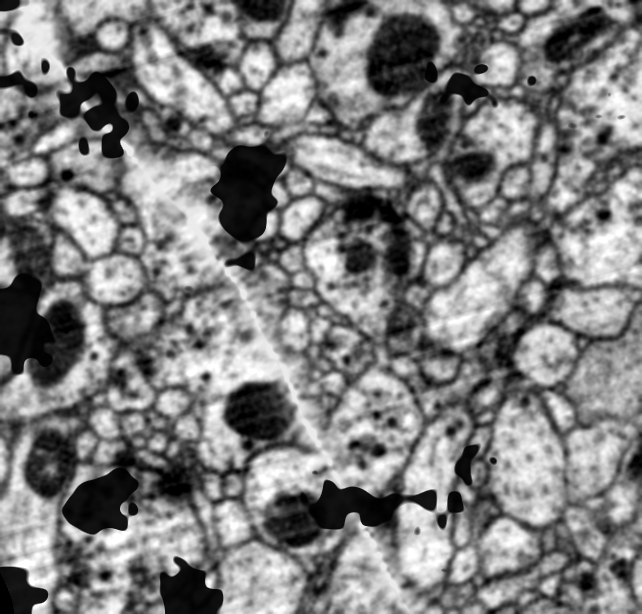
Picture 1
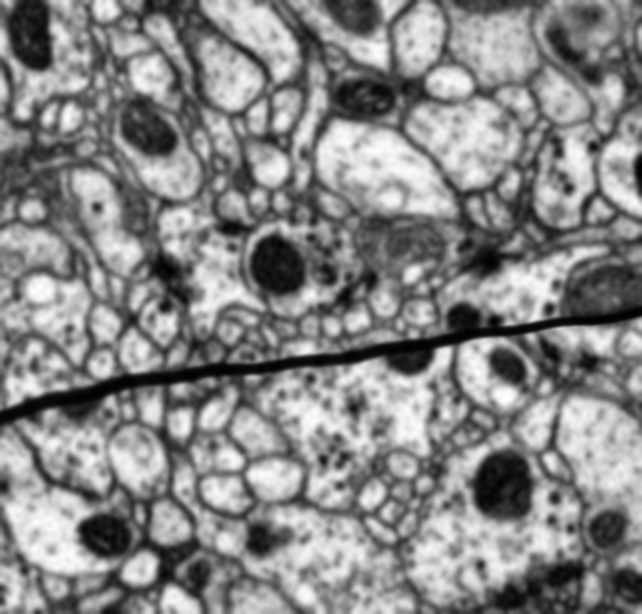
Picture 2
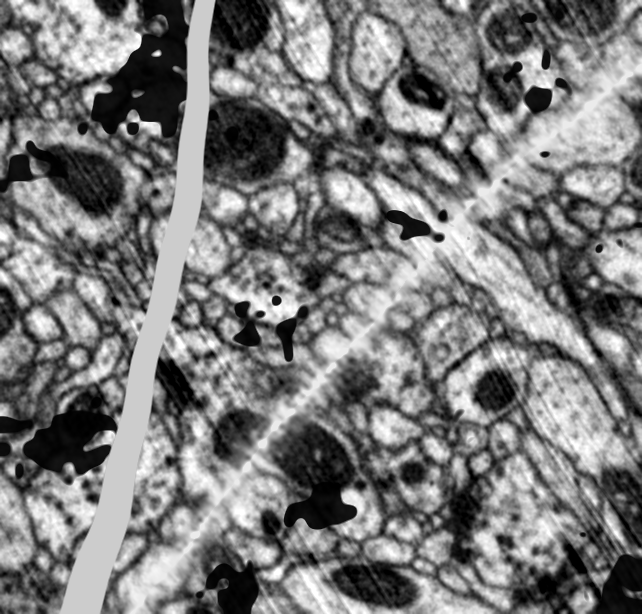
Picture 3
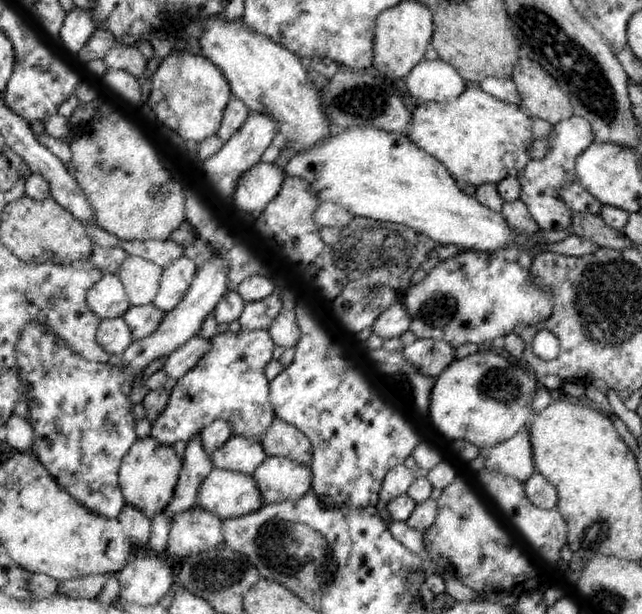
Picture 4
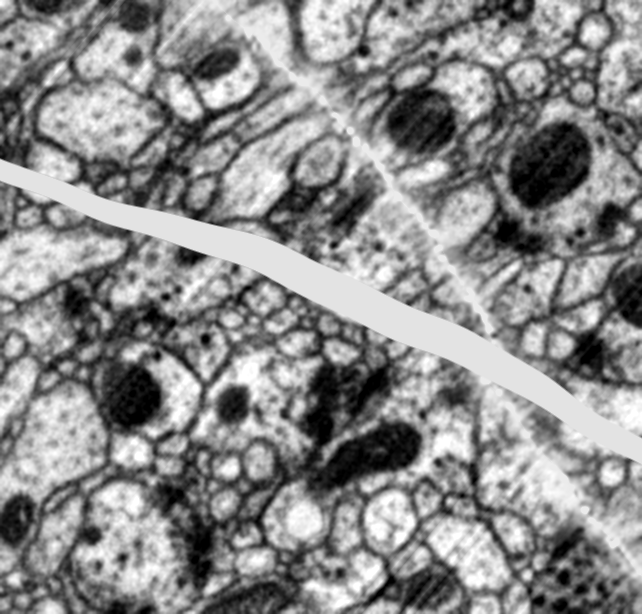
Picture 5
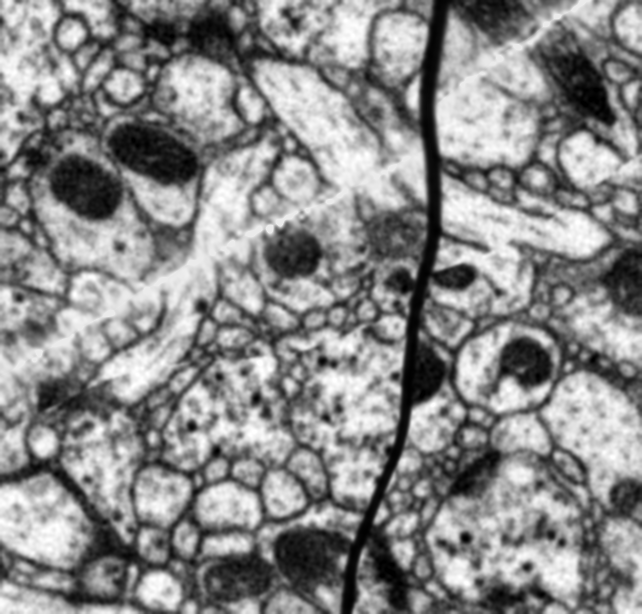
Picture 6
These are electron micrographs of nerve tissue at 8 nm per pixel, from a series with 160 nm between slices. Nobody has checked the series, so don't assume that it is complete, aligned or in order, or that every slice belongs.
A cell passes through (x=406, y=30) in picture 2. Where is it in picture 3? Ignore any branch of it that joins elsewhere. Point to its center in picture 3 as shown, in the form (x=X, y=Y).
(x=379, y=47)

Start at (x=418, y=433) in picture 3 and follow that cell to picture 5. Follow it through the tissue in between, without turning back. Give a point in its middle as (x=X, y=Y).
(x=258, y=462)

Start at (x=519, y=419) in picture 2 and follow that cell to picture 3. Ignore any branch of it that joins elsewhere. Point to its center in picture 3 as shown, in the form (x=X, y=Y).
(x=503, y=440)

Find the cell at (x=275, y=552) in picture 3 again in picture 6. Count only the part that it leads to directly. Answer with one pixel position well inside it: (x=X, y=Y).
(x=230, y=544)

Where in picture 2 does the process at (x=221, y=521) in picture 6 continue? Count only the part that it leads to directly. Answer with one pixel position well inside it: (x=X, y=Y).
(x=227, y=493)

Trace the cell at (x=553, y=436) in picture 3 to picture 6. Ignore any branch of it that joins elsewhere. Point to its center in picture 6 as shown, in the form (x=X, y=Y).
(x=594, y=421)

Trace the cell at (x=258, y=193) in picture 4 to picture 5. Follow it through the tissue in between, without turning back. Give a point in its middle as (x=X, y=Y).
(x=318, y=167)

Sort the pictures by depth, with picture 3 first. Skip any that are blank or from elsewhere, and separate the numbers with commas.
3, 5, 1, 6, 4, 2

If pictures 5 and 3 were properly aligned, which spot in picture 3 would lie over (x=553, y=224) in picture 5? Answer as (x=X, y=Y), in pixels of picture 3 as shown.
(x=86, y=239)

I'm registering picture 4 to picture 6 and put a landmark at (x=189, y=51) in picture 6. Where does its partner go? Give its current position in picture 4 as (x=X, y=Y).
(x=176, y=62)

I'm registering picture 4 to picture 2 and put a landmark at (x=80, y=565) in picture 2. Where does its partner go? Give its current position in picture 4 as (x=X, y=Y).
(x=88, y=570)

